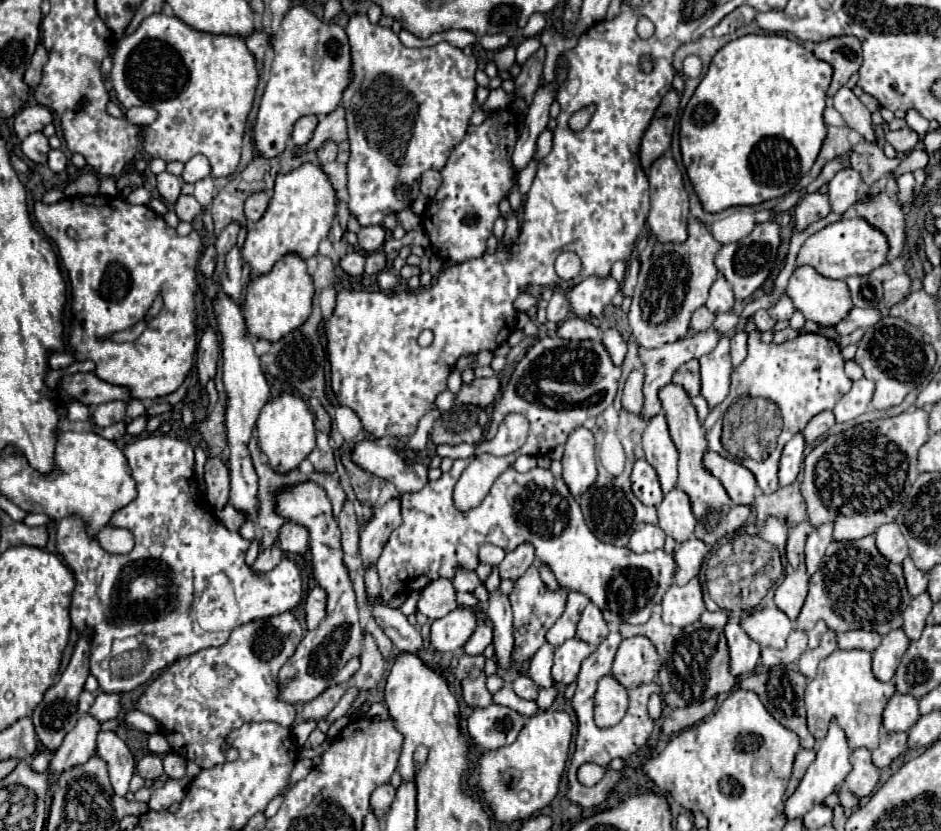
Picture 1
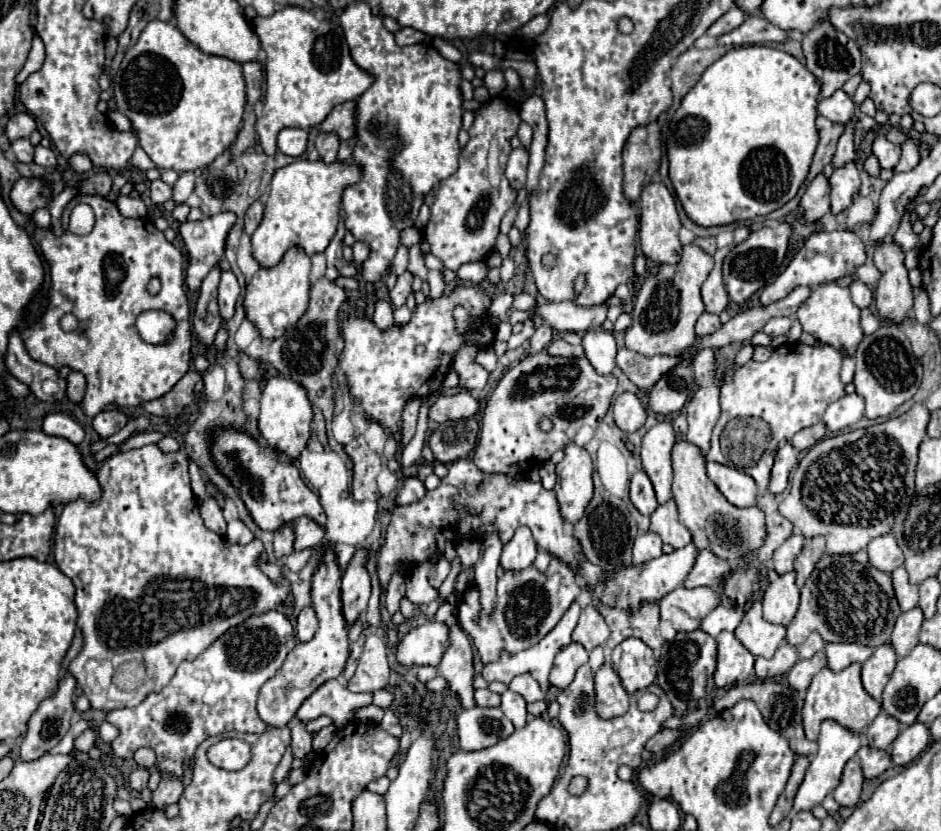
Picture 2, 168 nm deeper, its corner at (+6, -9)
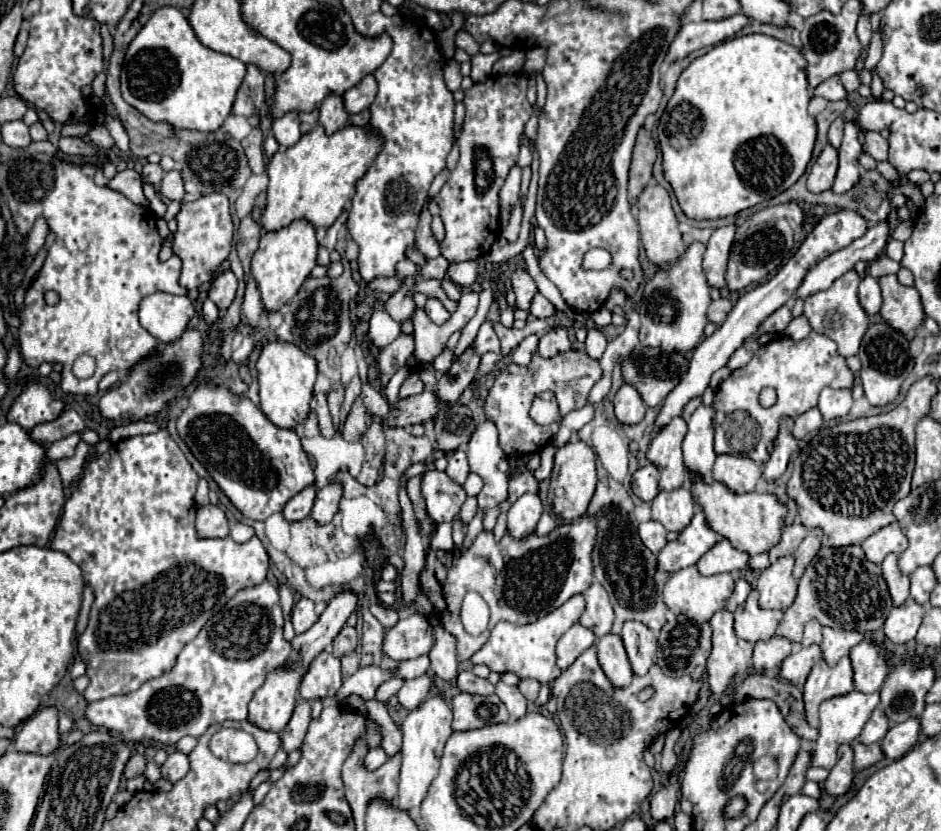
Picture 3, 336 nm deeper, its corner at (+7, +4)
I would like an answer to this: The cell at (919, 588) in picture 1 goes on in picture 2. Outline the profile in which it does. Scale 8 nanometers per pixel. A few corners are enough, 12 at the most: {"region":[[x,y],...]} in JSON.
{"region":[[895,568],[893,590],[903,612],[917,606],[919,588],[909,584],[907,570]]}

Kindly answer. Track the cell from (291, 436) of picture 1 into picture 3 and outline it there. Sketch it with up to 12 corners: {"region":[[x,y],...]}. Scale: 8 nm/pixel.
{"region":[[286,341],[256,363],[262,413],[296,429],[310,411],[316,361]]}

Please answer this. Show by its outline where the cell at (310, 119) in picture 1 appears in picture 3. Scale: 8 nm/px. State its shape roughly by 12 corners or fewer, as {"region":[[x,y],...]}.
{"region":[[298,113],[274,119],[272,131],[282,147],[302,137]]}

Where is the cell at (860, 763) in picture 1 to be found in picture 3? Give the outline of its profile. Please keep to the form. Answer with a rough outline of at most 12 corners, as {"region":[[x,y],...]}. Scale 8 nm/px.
{"region":[[850,745],[838,749],[840,759],[824,783],[826,793],[844,795],[854,777]]}

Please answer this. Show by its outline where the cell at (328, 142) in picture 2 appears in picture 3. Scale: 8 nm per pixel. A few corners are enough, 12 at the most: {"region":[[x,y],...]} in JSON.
{"region":[[326,97],[320,125],[332,135],[348,125],[342,97]]}

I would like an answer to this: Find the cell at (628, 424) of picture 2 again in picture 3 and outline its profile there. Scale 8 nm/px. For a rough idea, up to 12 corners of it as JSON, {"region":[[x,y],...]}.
{"region":[[624,383],[612,403],[618,421],[644,419],[646,405],[634,387]]}

